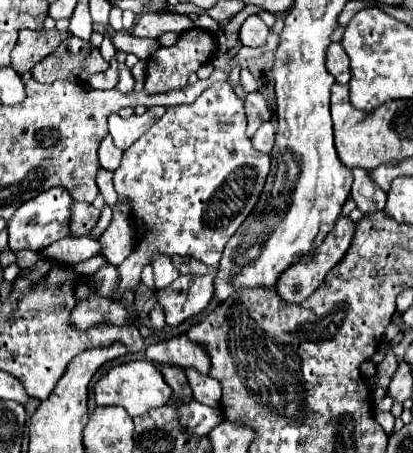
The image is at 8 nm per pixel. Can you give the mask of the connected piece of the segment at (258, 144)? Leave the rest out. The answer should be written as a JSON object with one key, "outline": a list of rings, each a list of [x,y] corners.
{"outline":[[[264,122],[256,134],[252,136],[252,144],[256,150],[264,152],[264,154],[270,154],[272,146],[274,146],[274,126],[270,122]]]}

